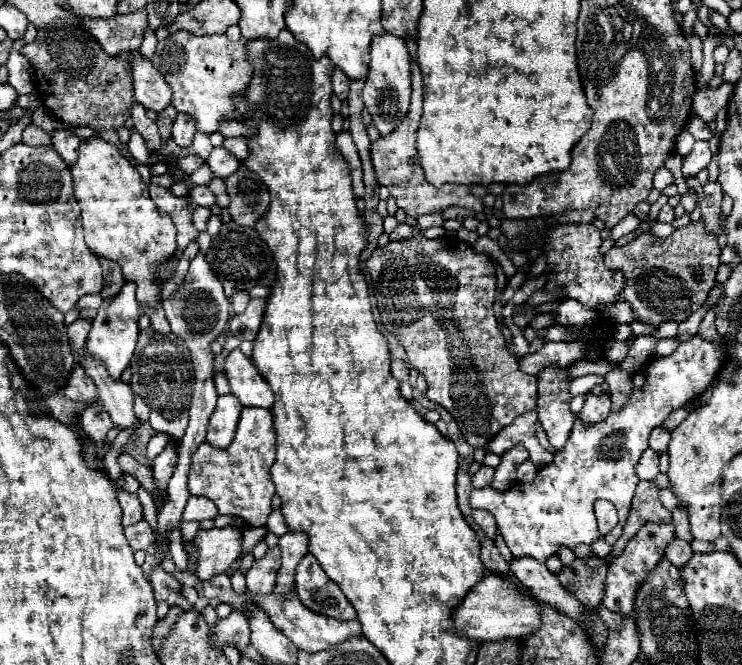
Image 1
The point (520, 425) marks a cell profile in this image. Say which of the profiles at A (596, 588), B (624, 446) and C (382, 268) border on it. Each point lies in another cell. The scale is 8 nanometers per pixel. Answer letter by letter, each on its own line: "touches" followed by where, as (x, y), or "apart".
A: apart
B: touches (547, 464)
C: touches (509, 424)

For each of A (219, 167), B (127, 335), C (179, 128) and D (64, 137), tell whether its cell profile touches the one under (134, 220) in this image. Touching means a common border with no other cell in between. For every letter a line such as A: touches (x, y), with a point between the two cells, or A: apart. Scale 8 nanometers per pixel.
A: apart
B: touches (135, 290)
C: apart
D: touches (78, 156)

